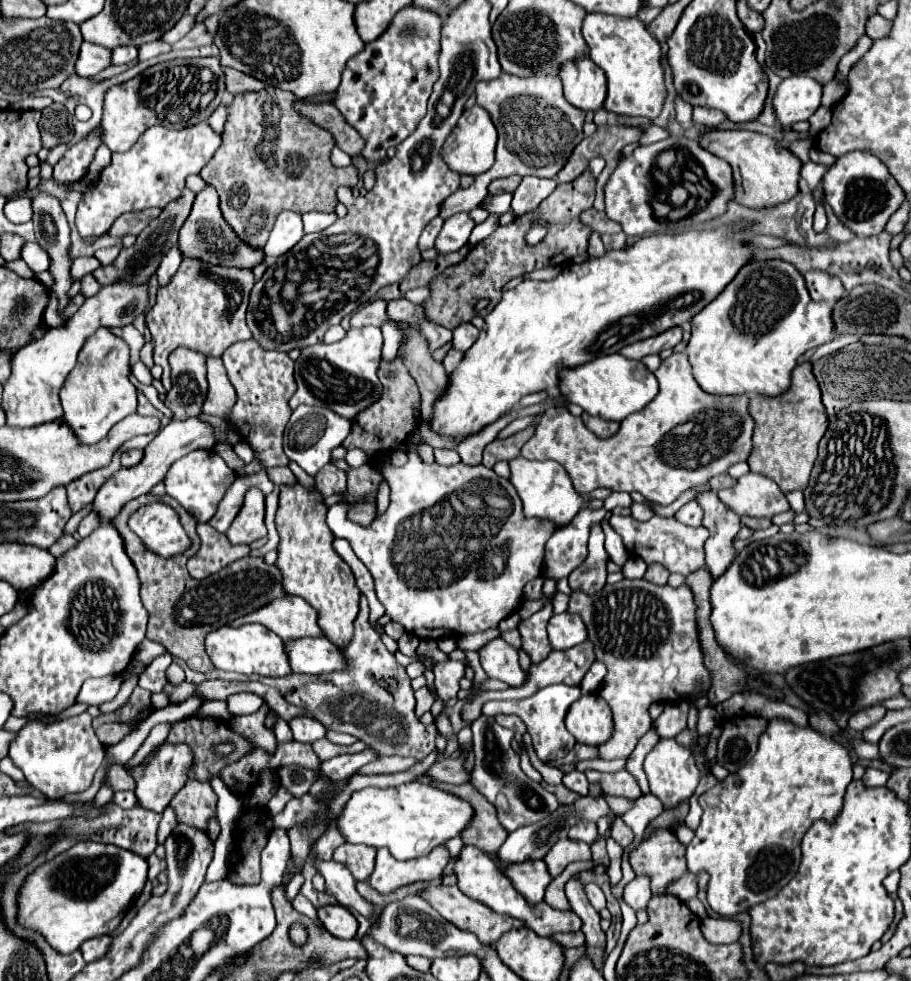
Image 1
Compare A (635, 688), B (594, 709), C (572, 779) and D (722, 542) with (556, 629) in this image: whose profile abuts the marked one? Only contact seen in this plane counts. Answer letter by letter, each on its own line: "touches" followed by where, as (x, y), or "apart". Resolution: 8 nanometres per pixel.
A: touches (581, 619)
B: apart
C: apart
D: apart

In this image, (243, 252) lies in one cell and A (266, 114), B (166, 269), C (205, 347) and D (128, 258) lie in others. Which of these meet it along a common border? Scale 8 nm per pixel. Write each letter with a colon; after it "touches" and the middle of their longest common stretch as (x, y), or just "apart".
A: touches (227, 222)
B: touches (180, 250)
C: touches (218, 263)
D: touches (186, 219)

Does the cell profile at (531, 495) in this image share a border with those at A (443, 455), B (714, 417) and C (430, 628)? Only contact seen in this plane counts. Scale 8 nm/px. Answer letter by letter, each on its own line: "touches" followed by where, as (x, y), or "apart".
A: apart
B: touches (560, 466)
C: touches (522, 506)

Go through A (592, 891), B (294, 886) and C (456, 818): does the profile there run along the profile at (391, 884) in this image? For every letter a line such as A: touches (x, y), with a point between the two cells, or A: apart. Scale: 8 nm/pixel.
A: apart
B: apart
C: touches (409, 858)

